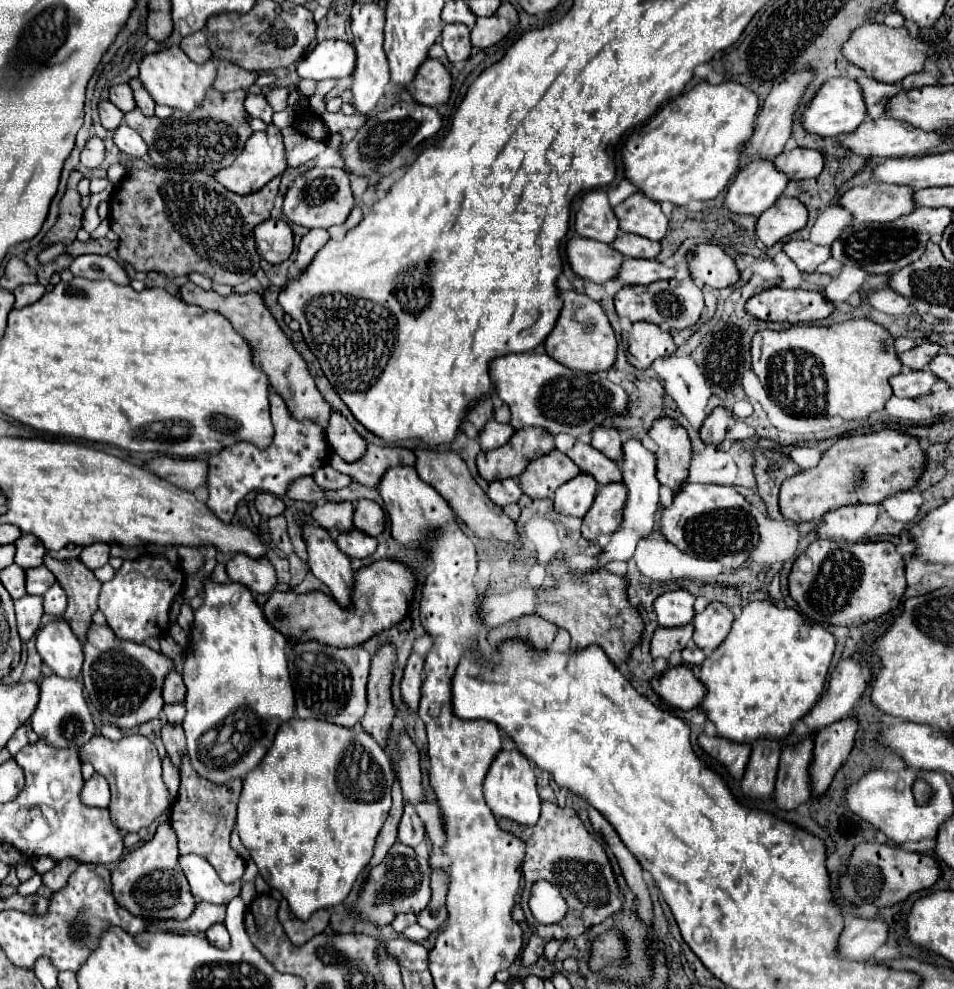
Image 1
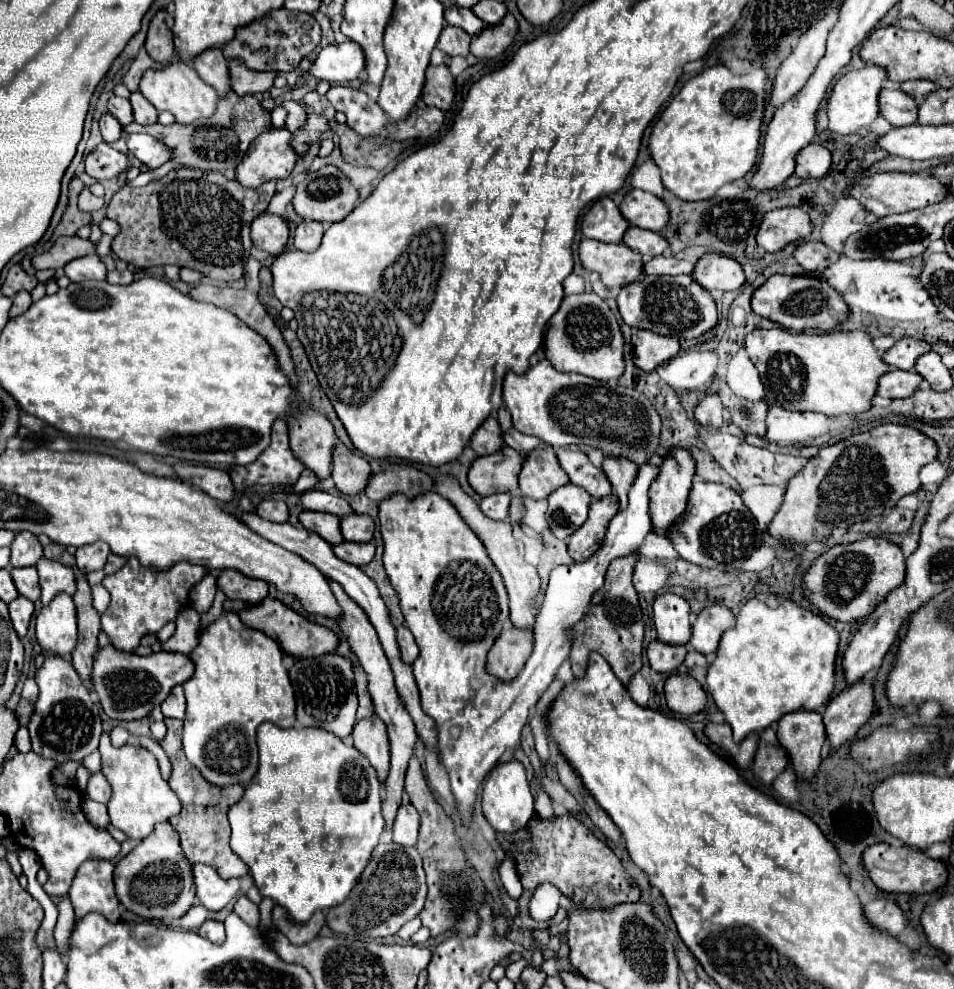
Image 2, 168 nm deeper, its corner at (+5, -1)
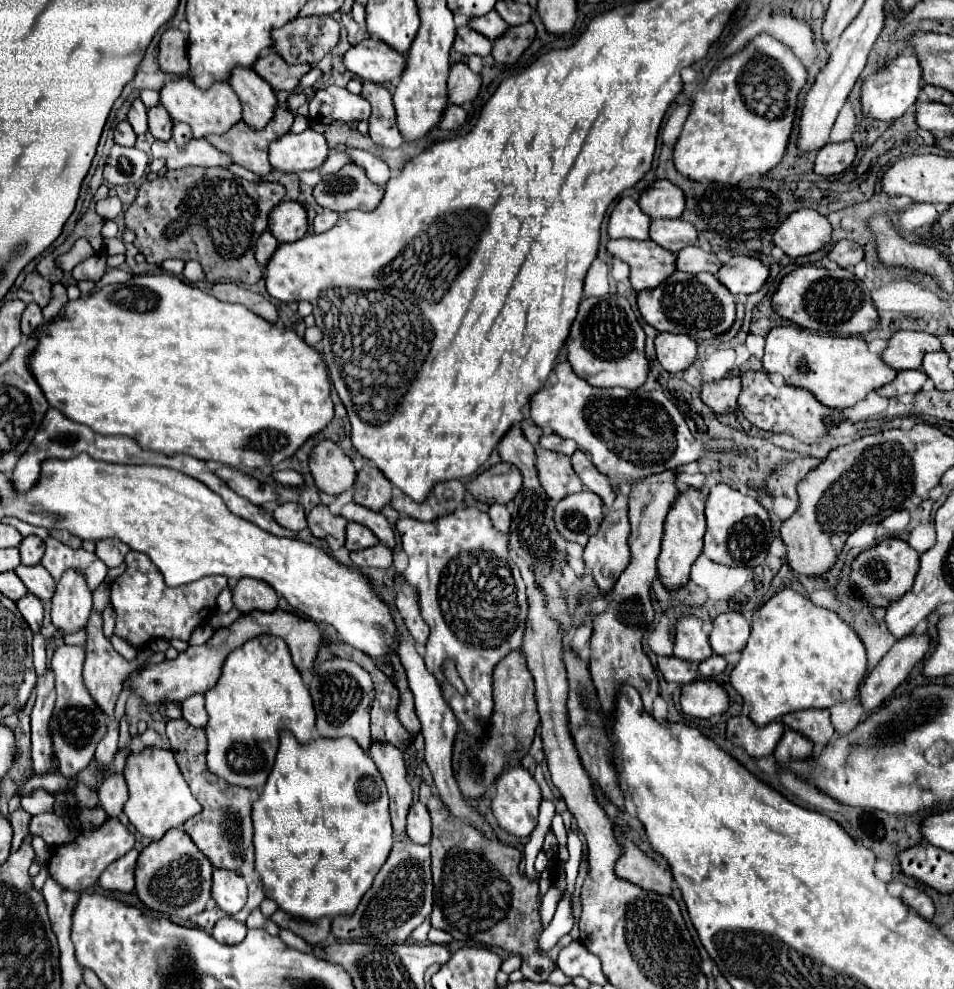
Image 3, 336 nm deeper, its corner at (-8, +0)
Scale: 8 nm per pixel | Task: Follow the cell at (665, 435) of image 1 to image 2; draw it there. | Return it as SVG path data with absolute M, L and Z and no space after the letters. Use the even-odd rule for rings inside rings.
M674 450L674 454L664 456L660 472L650 486L650 516L660 534L666 534L668 526L686 510L694 474L696 460L688 450Z

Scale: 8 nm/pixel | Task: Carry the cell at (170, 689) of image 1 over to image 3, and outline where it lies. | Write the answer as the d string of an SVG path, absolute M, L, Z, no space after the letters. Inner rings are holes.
M191 695L185 703L181 703L183 717L193 727L205 727L207 725L207 711L205 711L205 699L203 695Z

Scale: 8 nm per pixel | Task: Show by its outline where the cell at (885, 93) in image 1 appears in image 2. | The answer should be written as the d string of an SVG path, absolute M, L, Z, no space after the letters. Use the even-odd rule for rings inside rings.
M884 88L880 92L880 116L892 126L908 126L916 122L916 100L902 90Z

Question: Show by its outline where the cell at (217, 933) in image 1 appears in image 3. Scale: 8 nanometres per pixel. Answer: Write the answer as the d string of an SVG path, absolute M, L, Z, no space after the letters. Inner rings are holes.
M223 917L221 921L215 923L213 927L213 937L219 941L219 943L225 943L225 945L235 945L235 943L241 943L247 935L247 927L245 923L239 923L235 921L233 917Z

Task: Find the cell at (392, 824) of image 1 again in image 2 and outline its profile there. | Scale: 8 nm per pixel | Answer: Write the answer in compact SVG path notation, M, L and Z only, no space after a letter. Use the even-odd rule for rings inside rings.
M328 578L328 582L330 582L330 588L332 588L332 592L334 592L334 596L336 596L336 600L338 600L340 608L342 608L338 626L340 626L340 630L342 630L342 634L346 636L350 648L352 648L354 654L358 656L358 662L360 662L362 670L368 674L368 692L370 692L372 702L374 702L374 712L376 712L376 714L386 722L386 726L388 726L388 736L390 736L390 772L388 772L388 778L386 778L386 782L384 782L382 814L384 814L386 830L390 830L392 824L394 824L394 818L396 818L396 810L398 810L398 806L400 806L400 798L402 798L402 790L404 790L404 772L406 772L408 760L412 758L412 750L414 750L414 742L416 742L416 728L414 728L414 722L412 722L408 710L404 708L404 704L402 704L402 700L400 700L400 696L398 696L398 690L396 690L396 684L394 684L394 674L392 674L392 670L390 670L388 656L384 654L384 648L380 646L380 640L378 640L376 632L374 632L376 628L370 624L370 620L368 620L368 616L364 614L364 610L362 610L356 602L352 602L352 598L348 598L348 594L344 594L344 588L340 588L338 582L332 582L330 578Z

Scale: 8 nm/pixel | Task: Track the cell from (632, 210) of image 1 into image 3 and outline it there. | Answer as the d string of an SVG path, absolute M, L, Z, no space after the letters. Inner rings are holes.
M657 179L641 193L639 207L651 219L677 219L685 209L685 197L679 187L667 179Z

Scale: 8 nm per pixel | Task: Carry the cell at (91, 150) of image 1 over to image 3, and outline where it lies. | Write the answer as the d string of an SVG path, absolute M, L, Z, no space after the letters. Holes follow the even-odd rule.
M115 145L111 149L111 155L107 159L103 177L111 185L125 185L125 183L137 183L145 175L145 169L149 165L149 159L143 151L131 147Z

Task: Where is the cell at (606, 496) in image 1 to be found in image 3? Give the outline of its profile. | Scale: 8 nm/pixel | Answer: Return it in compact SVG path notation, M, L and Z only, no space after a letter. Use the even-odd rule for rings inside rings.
M619 509L603 519L599 533L593 535L585 547L583 561L601 593L609 593L613 589L617 577L631 561L629 533L627 509Z

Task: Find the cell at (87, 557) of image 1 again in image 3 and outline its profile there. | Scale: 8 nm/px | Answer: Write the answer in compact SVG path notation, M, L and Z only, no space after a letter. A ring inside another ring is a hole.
M105 539L97 541L97 557L107 565L107 567L119 567L129 553L129 547L123 541L117 539Z

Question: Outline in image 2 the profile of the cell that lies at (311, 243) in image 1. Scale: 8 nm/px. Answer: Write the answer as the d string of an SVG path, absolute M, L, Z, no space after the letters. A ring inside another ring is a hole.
M300 222L294 232L294 248L300 252L312 252L320 246L324 234L324 224L320 222Z

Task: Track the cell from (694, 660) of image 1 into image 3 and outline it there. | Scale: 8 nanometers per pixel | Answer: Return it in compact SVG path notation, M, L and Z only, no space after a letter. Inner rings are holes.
M711 655L709 659L705 659L705 661L699 665L699 673L705 675L705 677L713 677L713 675L723 673L725 667L727 667L727 661L725 661L721 655Z

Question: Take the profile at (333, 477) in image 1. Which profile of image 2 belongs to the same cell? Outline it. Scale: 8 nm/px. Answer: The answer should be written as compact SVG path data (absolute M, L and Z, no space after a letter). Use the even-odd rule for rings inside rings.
M306 468L304 472L302 472L302 476L298 478L298 482L294 484L294 488L292 488L292 492L306 492L306 490L310 490L310 488L314 488L316 484L318 484L320 480L318 480L318 476L316 474L310 474L310 470Z

